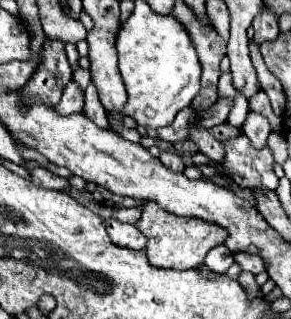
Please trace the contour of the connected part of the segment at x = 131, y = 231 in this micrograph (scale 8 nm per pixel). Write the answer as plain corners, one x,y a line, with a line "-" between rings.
108,219
106,221
110,239
120,245
120,247
130,247
130,249
144,249
146,247
146,235
130,223
122,223
118,219

